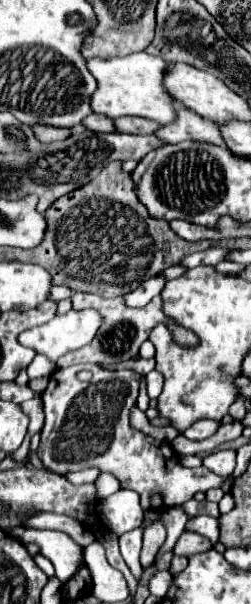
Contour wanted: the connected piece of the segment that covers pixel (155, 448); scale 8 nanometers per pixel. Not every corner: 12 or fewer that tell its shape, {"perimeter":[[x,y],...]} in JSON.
{"perimeter":[[56,370],[42,394],[44,468],[90,466],[168,510],[226,478],[184,468],[128,422],[134,370],[82,384]]}

